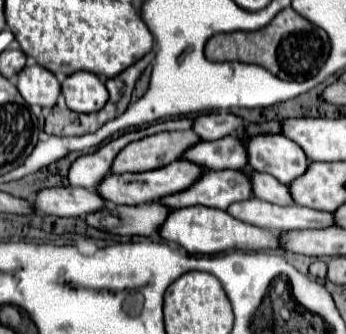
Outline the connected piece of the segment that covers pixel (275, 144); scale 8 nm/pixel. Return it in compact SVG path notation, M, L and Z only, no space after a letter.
M259 135L247 139L249 165L259 173L269 173L283 185L291 185L309 167L307 155L285 135Z

